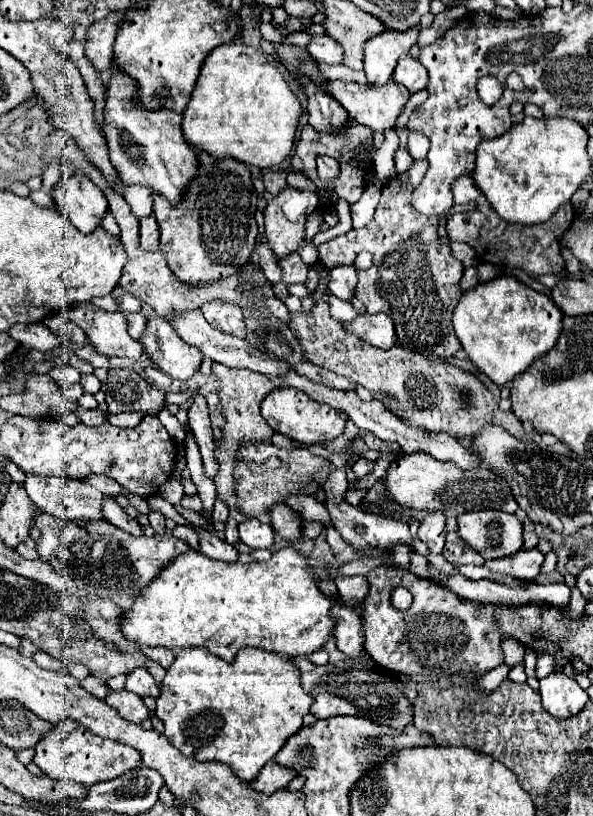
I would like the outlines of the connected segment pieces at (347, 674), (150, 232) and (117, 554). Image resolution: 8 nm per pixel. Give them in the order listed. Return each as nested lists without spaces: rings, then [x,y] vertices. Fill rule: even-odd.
[[[290,658],[290,662],[300,672],[302,688],[314,698],[312,714],[316,718],[330,718],[340,714],[352,714],[352,716],[364,716],[374,722],[380,722],[382,726],[390,726],[394,730],[404,730],[408,722],[412,722],[412,706],[408,698],[394,686],[394,682],[380,672],[374,670],[356,670],[356,668],[338,668],[334,664],[316,666],[308,658]]]
[[[154,216],[140,218],[140,244],[144,250],[158,250],[160,248],[160,232]]]
[[[88,522],[86,526],[74,526],[74,524],[66,526],[62,530],[60,540],[62,542],[58,550],[50,558],[52,568],[64,576],[84,582],[88,590],[94,590],[100,598],[122,606],[122,610],[132,608],[138,594],[166,568],[168,562],[192,550],[188,542],[172,534],[134,538],[132,534],[122,532],[110,522]],[[124,546],[130,546],[130,552]]]

